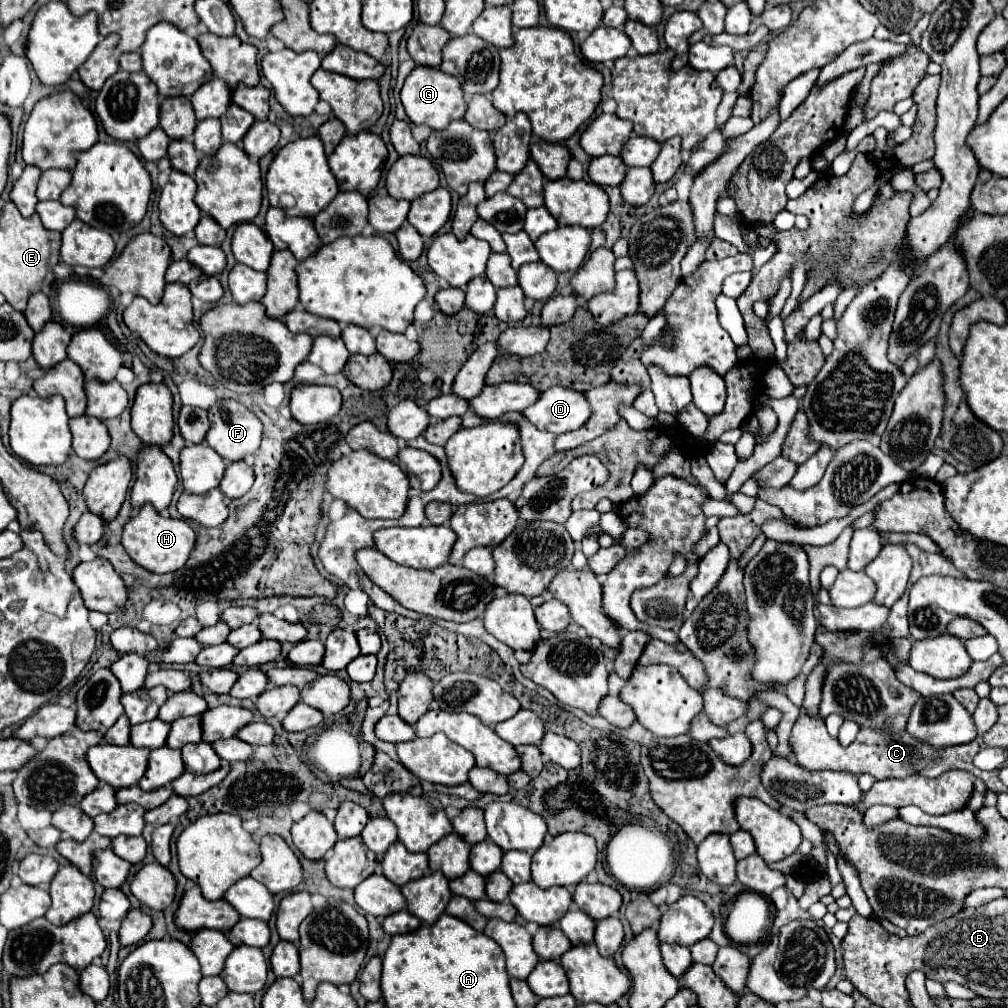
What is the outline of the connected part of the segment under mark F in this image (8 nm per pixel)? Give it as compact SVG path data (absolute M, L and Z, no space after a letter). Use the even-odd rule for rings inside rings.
M235 399L217 401L209 409L209 421L211 421L211 427L209 427L205 439L207 439L209 447L215 449L221 457L225 457L229 461L241 461L241 459L245 459L245 455L253 455L259 449L261 421L243 403L239 403Z

